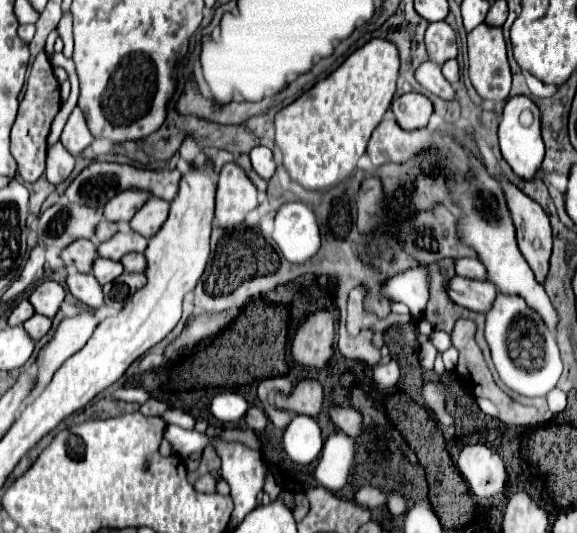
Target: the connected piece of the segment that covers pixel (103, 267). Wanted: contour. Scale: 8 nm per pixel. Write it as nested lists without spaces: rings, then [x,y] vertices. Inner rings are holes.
[[[98,257],[98,259],[92,263],[92,275],[100,281],[100,285],[114,281],[122,271],[124,271],[124,267],[122,267],[118,261],[108,261],[108,259]]]

